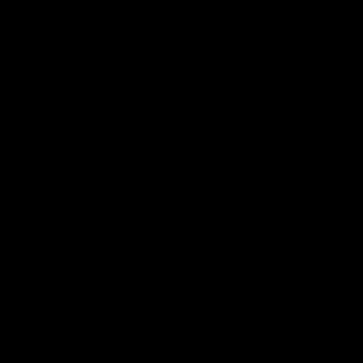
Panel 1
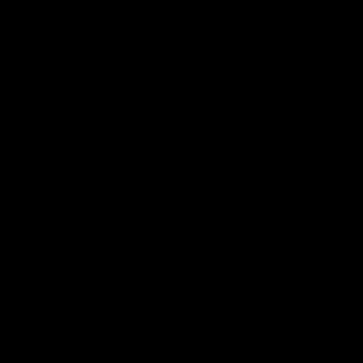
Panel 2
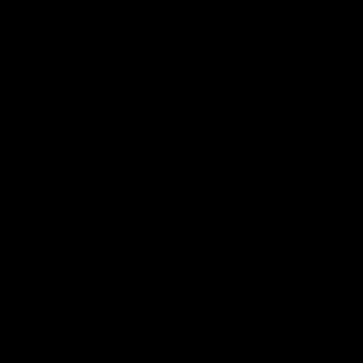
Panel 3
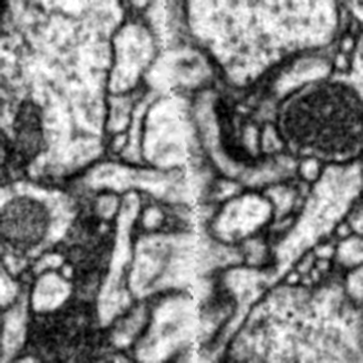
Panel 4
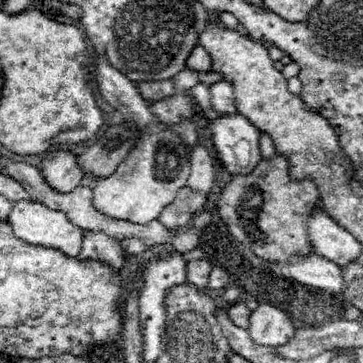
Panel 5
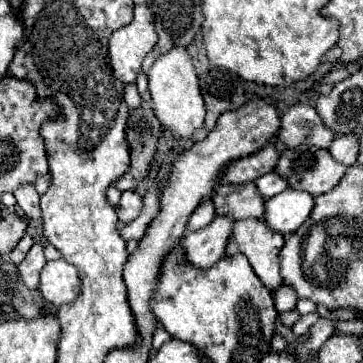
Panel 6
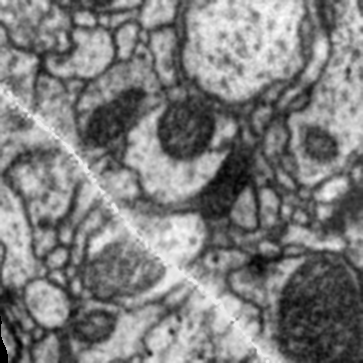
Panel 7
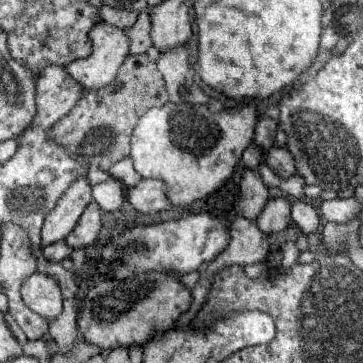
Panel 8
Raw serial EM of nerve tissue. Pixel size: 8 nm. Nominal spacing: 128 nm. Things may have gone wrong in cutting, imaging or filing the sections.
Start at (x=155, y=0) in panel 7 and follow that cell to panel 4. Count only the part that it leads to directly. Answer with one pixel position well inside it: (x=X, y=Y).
(x=190, y=69)

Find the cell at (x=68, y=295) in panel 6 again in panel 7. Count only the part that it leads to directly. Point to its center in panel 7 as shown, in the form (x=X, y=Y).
(x=49, y=306)

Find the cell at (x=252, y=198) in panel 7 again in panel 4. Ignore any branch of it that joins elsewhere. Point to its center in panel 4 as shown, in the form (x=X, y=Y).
(x=250, y=132)

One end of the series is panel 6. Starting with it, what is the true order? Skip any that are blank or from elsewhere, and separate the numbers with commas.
6, 4, 5, 8, 7

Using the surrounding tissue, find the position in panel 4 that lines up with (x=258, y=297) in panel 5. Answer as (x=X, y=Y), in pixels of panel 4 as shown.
(x=77, y=280)

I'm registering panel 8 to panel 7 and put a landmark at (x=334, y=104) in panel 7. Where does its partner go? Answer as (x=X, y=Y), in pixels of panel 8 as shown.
(x=340, y=110)

